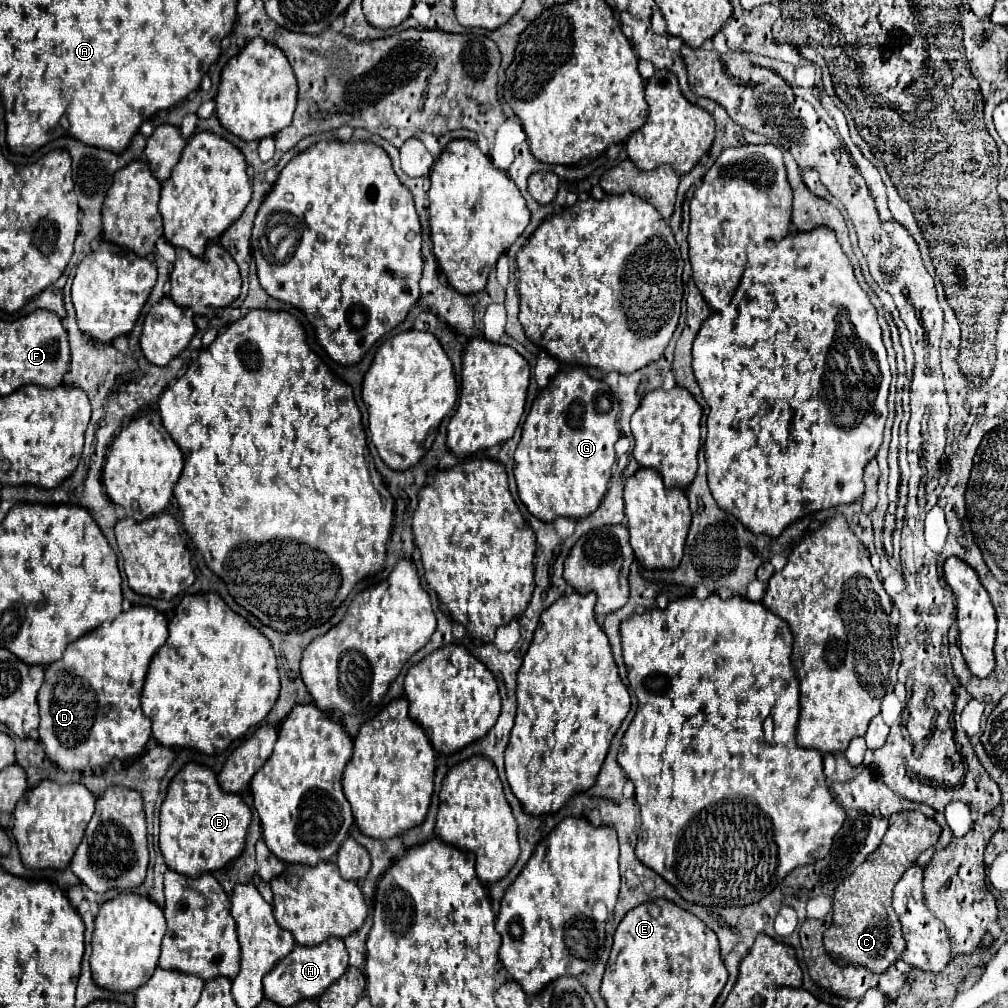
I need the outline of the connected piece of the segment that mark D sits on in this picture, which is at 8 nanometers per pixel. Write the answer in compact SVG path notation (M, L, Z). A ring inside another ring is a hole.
M133 606L129 612L119 614L115 622L102 624L101 628L91 630L81 640L69 644L63 658L45 668L45 682L39 690L39 740L51 762L65 772L83 772L87 768L101 768L113 758L135 758L145 750L145 744L151 738L151 720L143 714L139 698L151 658L165 644L165 640L165 616L151 606Z

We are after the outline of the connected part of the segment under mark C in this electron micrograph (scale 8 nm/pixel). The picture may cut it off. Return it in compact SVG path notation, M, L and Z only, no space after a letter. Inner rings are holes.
M897 812L889 818L889 830L879 848L837 888L833 896L833 922L825 932L823 944L829 954L841 954L849 964L867 966L873 972L885 972L895 964L903 950L905 938L899 916L891 906L893 888L917 856L939 840L941 826L923 812Z

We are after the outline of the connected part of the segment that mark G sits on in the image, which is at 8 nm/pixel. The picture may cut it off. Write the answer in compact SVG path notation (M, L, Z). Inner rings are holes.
M571 368L569 372L559 372L559 374L549 382L549 386L539 392L539 396L535 398L535 402L533 402L533 406L531 406L531 412L529 412L525 424L523 424L523 434L521 434L519 446L517 446L517 450L515 450L515 470L513 470L515 482L517 482L517 494L519 494L521 502L525 504L525 508L529 510L529 514L533 514L535 518L539 518L539 520L543 520L543 522L553 522L553 520L557 520L559 516L567 516L567 518L575 518L575 520L577 520L577 518L585 518L585 516L589 516L593 510L597 510L597 506L601 504L601 498L605 496L607 484L609 484L609 480L611 480L611 468L613 468L613 464L615 464L615 450L613 450L613 446L615 446L617 438L621 436L621 432L619 432L619 428L617 428L617 414L619 414L619 404L617 404L615 396L611 394L609 386L607 386L603 380L593 380L583 368Z

